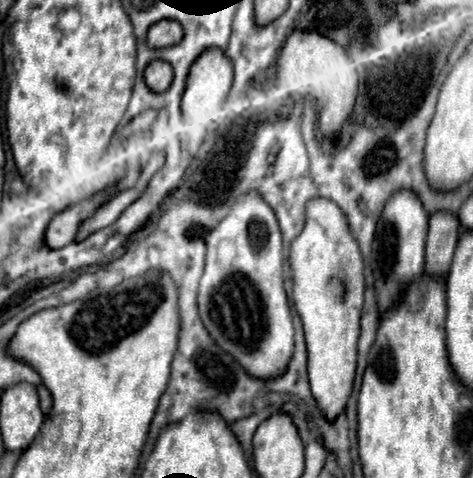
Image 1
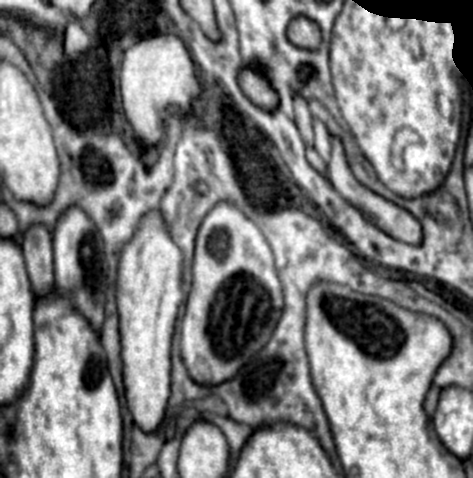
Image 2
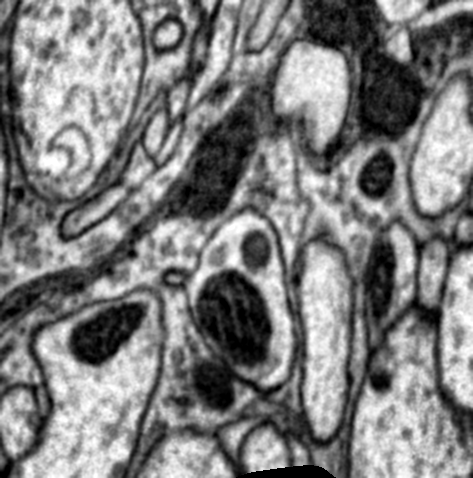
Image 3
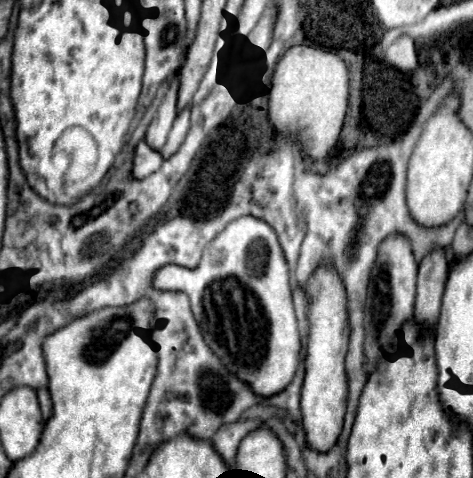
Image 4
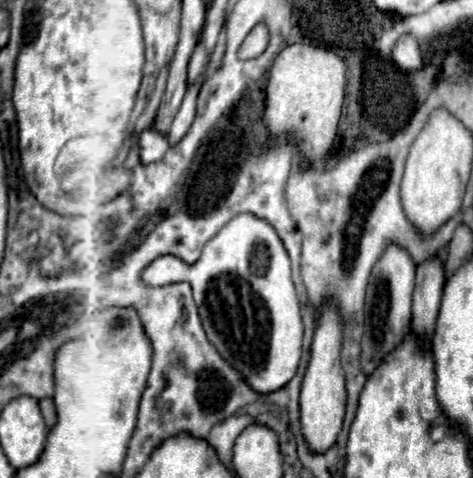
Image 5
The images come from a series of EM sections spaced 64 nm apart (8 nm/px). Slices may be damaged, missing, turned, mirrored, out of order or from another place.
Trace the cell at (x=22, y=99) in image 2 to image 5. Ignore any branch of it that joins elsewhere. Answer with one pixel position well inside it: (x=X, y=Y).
(x=439, y=166)

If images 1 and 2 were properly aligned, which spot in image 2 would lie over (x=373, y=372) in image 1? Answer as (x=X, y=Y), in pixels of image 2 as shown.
(x=104, y=374)

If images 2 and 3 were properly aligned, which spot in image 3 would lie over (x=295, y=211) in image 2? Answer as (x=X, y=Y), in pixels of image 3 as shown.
(x=177, y=211)

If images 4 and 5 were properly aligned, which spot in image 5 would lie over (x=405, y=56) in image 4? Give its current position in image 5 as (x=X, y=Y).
(x=405, y=48)

